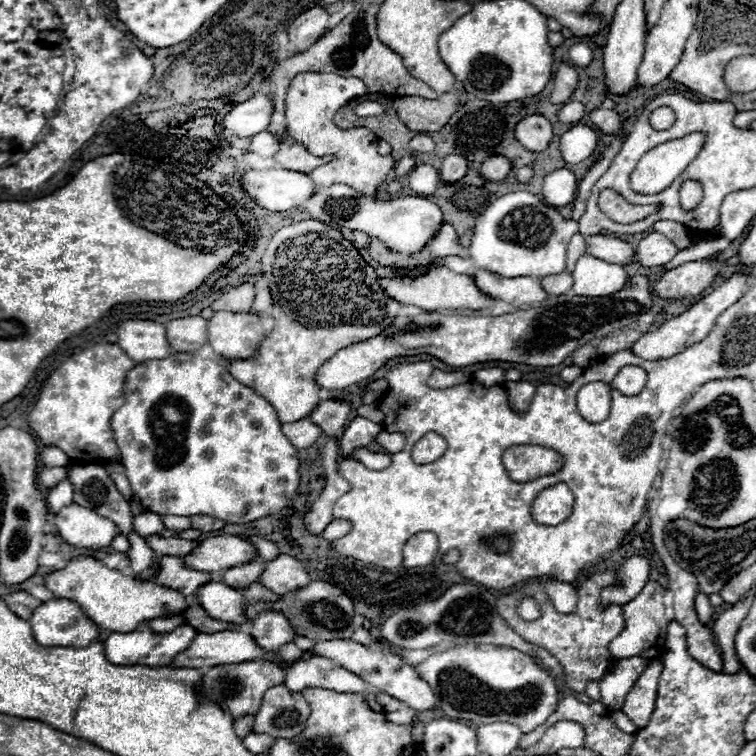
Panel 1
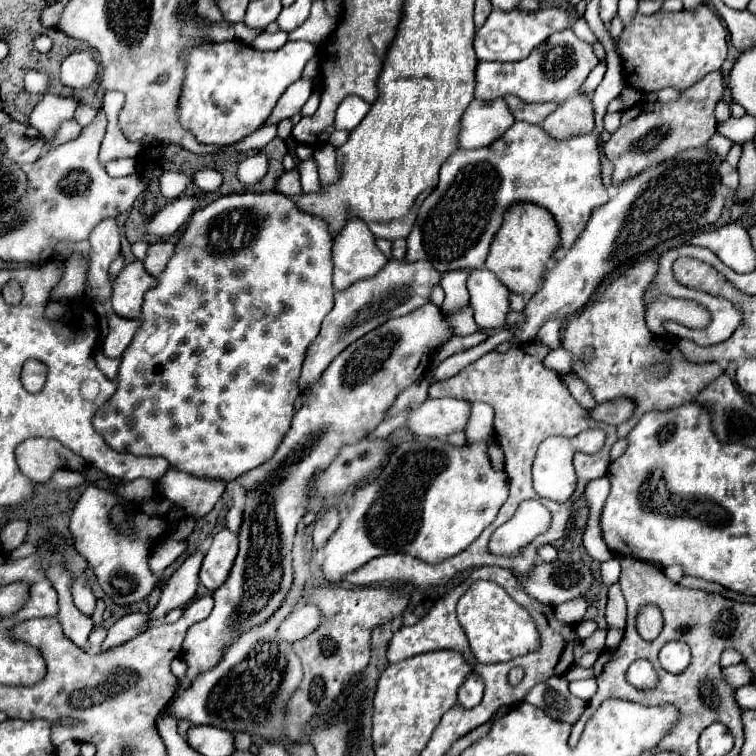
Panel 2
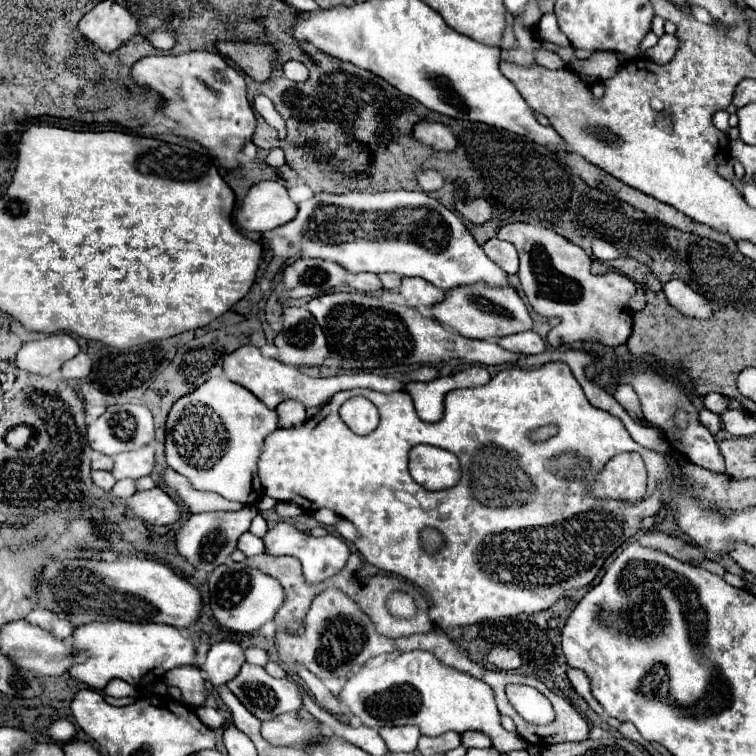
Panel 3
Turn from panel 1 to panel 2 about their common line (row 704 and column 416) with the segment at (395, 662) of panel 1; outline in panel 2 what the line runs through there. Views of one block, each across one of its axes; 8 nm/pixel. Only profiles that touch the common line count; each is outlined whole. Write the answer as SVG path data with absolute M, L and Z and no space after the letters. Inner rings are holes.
M428 398L408 412L408 428L416 436L430 436L444 440L454 432L464 432L470 418L470 402L456 398Z

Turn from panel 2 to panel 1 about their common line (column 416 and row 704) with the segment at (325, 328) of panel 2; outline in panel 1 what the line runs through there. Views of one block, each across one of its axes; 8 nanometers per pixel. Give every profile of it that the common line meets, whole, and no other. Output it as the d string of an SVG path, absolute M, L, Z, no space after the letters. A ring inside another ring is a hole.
M280 684L264 694L260 712L254 718L254 732L274 738L294 738L304 730L308 714L310 706L304 696L290 694L288 688Z

